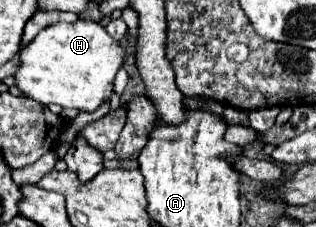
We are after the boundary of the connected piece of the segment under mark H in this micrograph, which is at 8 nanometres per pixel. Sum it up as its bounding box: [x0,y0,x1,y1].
[16,20,126,112]

